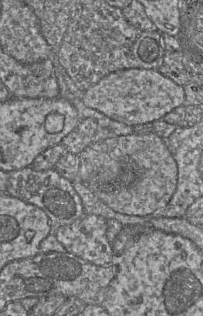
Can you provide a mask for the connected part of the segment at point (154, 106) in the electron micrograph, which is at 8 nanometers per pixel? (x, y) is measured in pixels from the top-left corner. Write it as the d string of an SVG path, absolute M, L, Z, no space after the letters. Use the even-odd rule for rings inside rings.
M124 69L103 77L98 83L83 92L83 103L109 118L136 126L152 123L174 108L185 104L183 86L162 75L157 69Z

